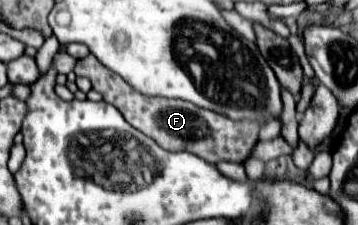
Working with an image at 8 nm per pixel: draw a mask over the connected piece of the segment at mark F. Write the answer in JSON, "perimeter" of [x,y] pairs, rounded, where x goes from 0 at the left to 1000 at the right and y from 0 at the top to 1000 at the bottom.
{"perimeter":[[[263,244],[223,262],[212,280],[207,324],[218,342],[251,351],[257,396],[285,413],[296,458],[318,467],[369,564],[380,564],[402,600],[425,609],[464,671],[531,671],[592,733],[603,733],[615,716],[682,724],[721,627],[721,582],[726,582],[721,556],[704,556],[698,538],[676,538],[676,547],[637,538],[631,520],[615,520],[609,502],[559,484],[525,449],[408,431],[397,413],[380,413],[335,333],[296,307]]]}

